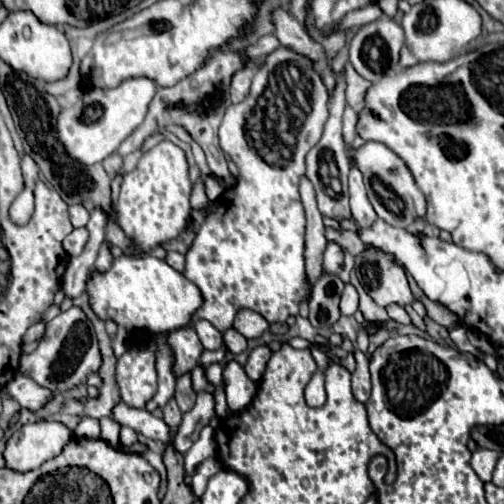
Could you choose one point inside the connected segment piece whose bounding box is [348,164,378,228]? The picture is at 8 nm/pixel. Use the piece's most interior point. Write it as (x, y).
(362, 211)

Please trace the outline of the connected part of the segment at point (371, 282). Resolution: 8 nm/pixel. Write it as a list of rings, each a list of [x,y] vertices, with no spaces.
[[[376,248],[362,252],[356,256],[356,272],[362,286],[378,306],[406,306],[414,302],[406,274],[398,264],[394,264],[390,254],[384,254]]]

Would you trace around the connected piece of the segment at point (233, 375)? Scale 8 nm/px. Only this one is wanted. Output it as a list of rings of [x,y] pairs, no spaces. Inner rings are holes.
[[[228,362],[224,370],[224,392],[232,412],[242,412],[254,398],[254,382],[246,376],[244,368],[236,362]]]

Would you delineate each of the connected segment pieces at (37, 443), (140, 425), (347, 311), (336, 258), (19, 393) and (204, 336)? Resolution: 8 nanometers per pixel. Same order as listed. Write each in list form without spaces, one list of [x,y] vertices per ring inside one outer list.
[[[56,420],[26,424],[8,438],[8,446],[4,450],[6,466],[18,472],[34,470],[46,460],[58,456],[72,438],[74,430]]]
[[[120,402],[114,408],[114,420],[120,422],[122,426],[130,426],[136,432],[140,432],[148,438],[154,438],[154,440],[168,442],[172,438],[170,426],[162,418],[156,418],[150,412],[146,412],[144,408],[136,410],[136,408],[128,408],[124,402]]]
[[[346,284],[342,300],[340,300],[340,312],[342,316],[352,316],[358,310],[358,292],[354,290],[354,286]]]
[[[328,242],[328,248],[324,252],[324,272],[328,272],[328,274],[340,272],[342,260],[344,260],[342,248],[336,242]]]
[[[16,374],[6,386],[4,390],[26,410],[40,410],[44,408],[52,398],[54,398],[54,392],[50,392],[48,388],[42,388],[40,384],[34,384],[34,380],[30,380],[28,376],[22,376],[22,374]]]
[[[198,320],[198,322],[194,324],[194,330],[198,332],[198,336],[200,336],[200,340],[202,340],[202,346],[204,346],[206,350],[218,350],[218,348],[222,346],[222,334],[220,334],[210,322]]]

